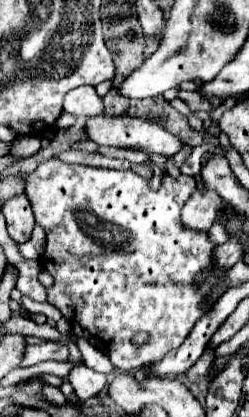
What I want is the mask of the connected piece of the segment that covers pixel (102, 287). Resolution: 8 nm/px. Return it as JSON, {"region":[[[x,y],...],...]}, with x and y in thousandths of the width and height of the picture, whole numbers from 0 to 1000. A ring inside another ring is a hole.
{"region":[[[201,381],[153,396],[153,405],[137,415],[112,420],[104,429],[104,463],[120,468],[120,482],[137,487],[137,516],[145,516],[145,535],[161,535],[161,544],[185,554],[185,612],[177,612],[177,645],[217,664],[217,688],[193,693],[193,722],[209,731],[225,731],[249,755],[297,775],[313,775],[329,789],[345,789],[361,803],[402,803],[386,813],[402,813],[410,823],[426,823],[434,847],[442,847],[442,866],[466,885],[482,890],[530,890],[530,885],[562,885],[578,875],[618,875],[635,871],[683,837],[715,837],[739,813],[755,808],[763,789],[779,784],[779,775],[819,755],[803,717],[819,707],[843,703],[851,688],[884,683],[900,674],[900,664],[851,664],[827,679],[803,679],[803,688],[787,683],[787,655],[811,650],[819,640],[835,640],[843,631],[843,612],[851,597],[867,592],[827,559],[787,559],[763,554],[747,544],[731,544],[723,535],[723,501],[747,487],[747,477],[771,468],[771,458],[787,453],[787,434],[779,424],[755,420],[723,420],[715,429],[699,424],[659,424],[651,429],[651,448],[643,453],[610,453],[594,444],[594,429],[554,424],[530,410],[450,410],[450,405],[394,405],[394,400],[345,400],[345,396],[297,396],[297,391],[257,391],[241,381]],[[554,794],[594,794],[602,813],[570,827],[538,827],[530,823],[530,803]]]}

